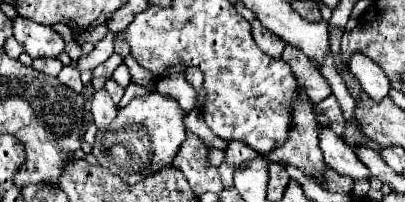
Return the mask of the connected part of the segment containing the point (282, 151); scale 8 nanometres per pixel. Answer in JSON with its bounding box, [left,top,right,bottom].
[265,90,327,184]

